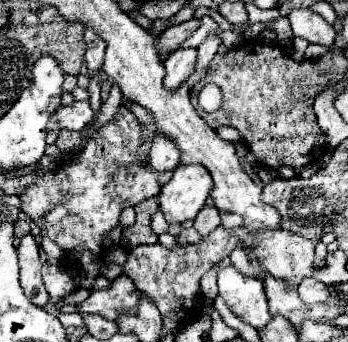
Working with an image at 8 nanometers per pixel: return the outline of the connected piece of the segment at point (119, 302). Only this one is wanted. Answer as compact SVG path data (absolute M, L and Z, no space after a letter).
M121 275L113 281L113 285L109 289L93 291L87 301L77 305L77 311L81 315L95 313L105 319L117 319L123 311L135 309L137 303L139 303L139 299L137 299L133 281L127 275Z

